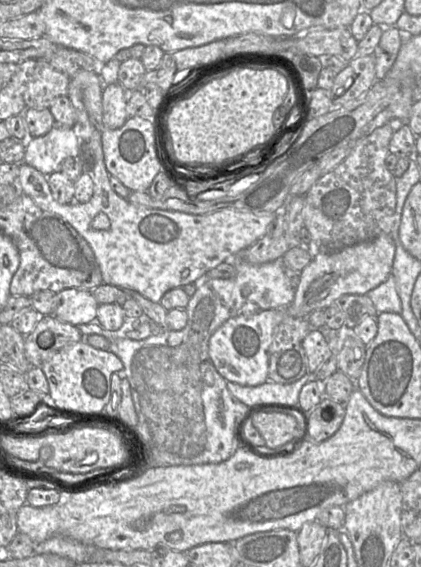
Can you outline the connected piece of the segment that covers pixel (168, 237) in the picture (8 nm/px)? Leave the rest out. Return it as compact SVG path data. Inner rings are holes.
M72 80L67 96L77 114L76 130L81 138L78 159L83 173L88 173L94 183L92 198L86 203L57 202L52 196L47 176L24 162L20 163L17 186L38 207L59 215L86 240L99 265L103 283L136 291L151 301L159 302L168 290L201 278L208 270L233 259L266 235L276 213L252 213L223 208L213 213L195 215L139 206L120 197L109 181L101 133L91 123L82 100L82 92Z

